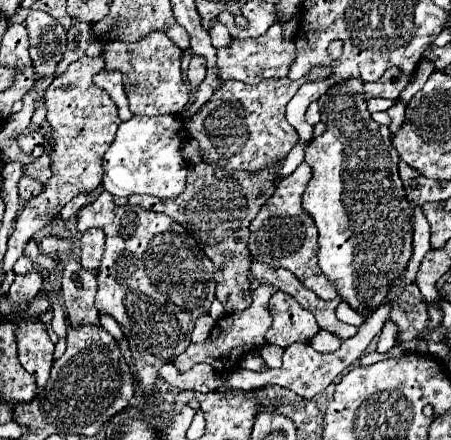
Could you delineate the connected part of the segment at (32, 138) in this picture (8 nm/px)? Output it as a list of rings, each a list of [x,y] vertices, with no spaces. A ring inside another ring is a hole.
[[[28,131],[24,135],[20,135],[18,139],[18,147],[22,153],[28,153],[30,157],[40,157],[44,153],[44,143],[46,143],[46,137],[40,133],[40,131]]]

